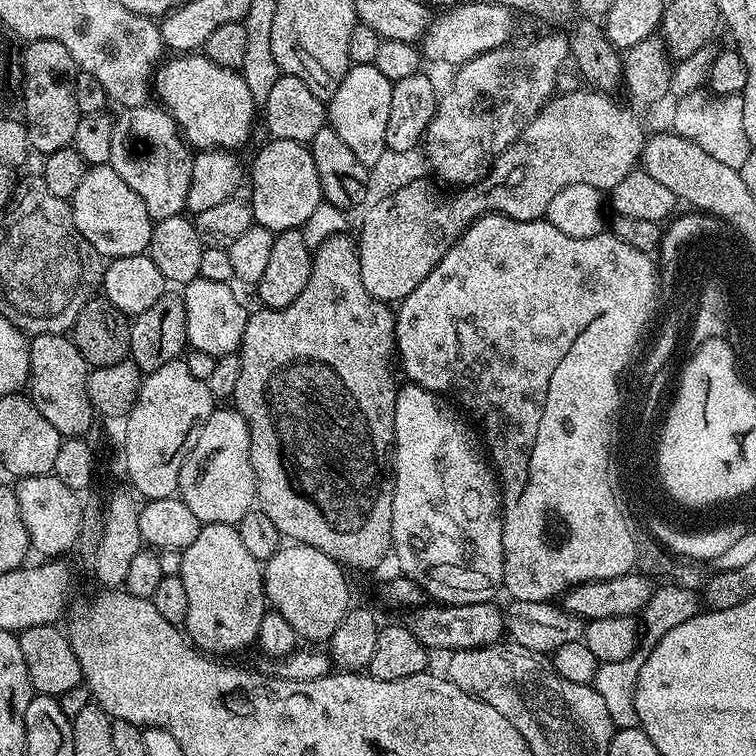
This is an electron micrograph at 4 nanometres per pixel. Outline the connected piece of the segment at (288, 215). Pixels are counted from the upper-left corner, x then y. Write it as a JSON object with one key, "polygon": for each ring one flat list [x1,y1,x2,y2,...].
{"polygon":[[275,138,252,160,252,219,274,234,291,228,301,229,322,202,314,158,305,145]]}

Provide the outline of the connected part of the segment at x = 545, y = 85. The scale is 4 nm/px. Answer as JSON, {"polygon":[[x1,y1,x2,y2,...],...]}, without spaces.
{"polygon":[[567,35,540,36,521,48,510,47,491,49,459,65,448,93,439,97,436,113,426,133,426,148,428,144,428,160,433,170,441,176,441,181,453,180,456,186,475,184,484,175,490,162,502,155,524,133,528,123,557,91,556,75,564,60,566,64,570,56]]}

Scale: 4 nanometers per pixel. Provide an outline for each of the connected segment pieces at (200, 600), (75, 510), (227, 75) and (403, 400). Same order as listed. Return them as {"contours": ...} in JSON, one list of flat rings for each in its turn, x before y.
{"contours":[[[203,525,198,538,182,550,180,577,190,606,182,628,201,653,228,658,224,656,255,645,258,625,266,611,264,570,261,561,246,551,237,525]],[[25,476,15,485,18,514,26,528,28,543,33,553,41,552,44,558,60,558,76,544,80,536,81,497,65,486,57,476]],[[180,54,168,65,155,73,154,90,160,94,163,107,172,113,176,123,180,125,181,133,193,149,203,150,206,148,226,148,229,150,239,149,239,144,248,140,252,132,252,119,257,119,258,107,251,96,251,92,241,73,235,68,223,68,214,62,210,62,202,54]],[[405,383,397,391,394,402,394,483,392,486,392,547,394,560,401,568,407,579,415,582,420,587,425,597,431,598,441,606,453,604,477,604,478,602,492,602,497,598,496,591,501,591,504,583,504,551,502,550,502,526,504,518,502,515,502,489,498,483,498,477,482,447,479,435,467,423,460,421,461,413,439,392,426,390,421,384]]]}

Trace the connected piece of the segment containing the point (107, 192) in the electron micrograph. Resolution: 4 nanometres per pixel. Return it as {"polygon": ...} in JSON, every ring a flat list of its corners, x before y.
{"polygon":[[111,164,91,165,82,182,78,182,78,190,74,190,70,203,74,226,101,256,115,258,147,253,154,221,146,210,146,202,142,202,142,198,138,198,122,178,118,178]]}

